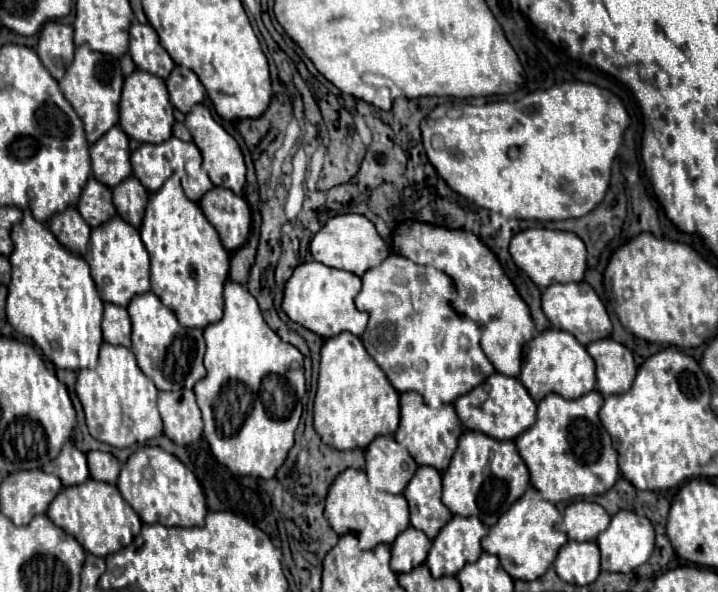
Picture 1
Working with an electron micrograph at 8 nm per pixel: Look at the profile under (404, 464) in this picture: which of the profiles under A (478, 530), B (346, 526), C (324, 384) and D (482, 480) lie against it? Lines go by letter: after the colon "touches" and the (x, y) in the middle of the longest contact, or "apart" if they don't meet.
A: apart
B: touches (376, 488)
C: touches (378, 436)
D: apart

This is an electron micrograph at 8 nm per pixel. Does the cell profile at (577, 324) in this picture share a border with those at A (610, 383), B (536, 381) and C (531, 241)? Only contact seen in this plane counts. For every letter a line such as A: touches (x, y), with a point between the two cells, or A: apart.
A: touches (597, 340)
B: touches (571, 333)
C: touches (563, 282)

